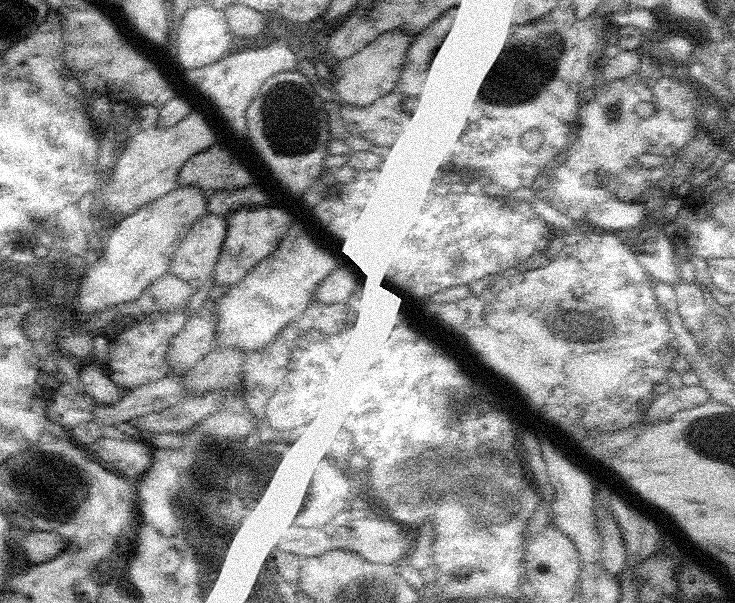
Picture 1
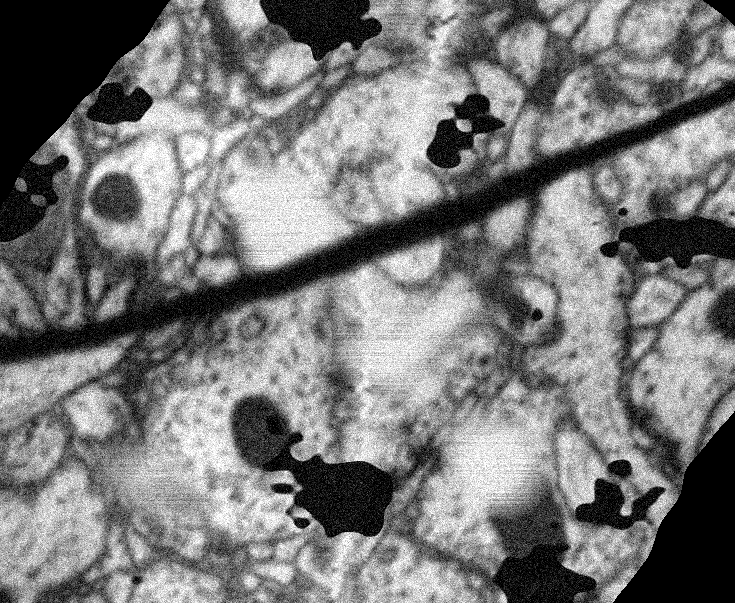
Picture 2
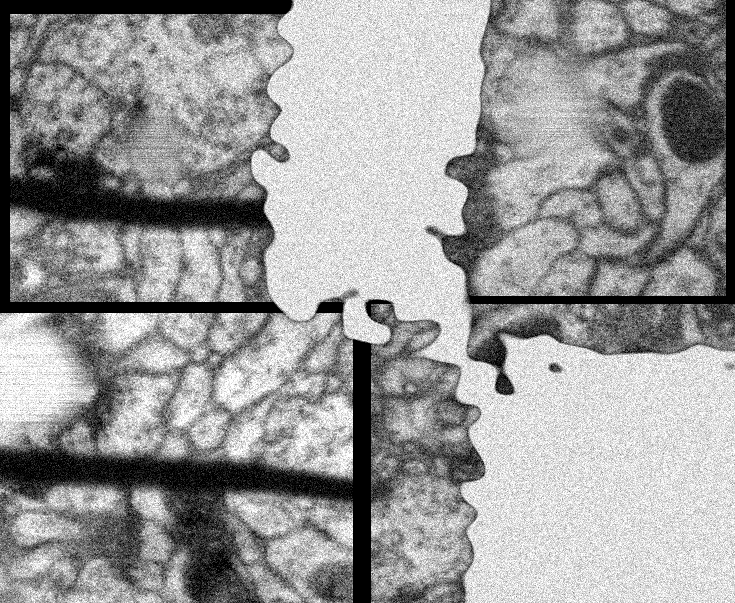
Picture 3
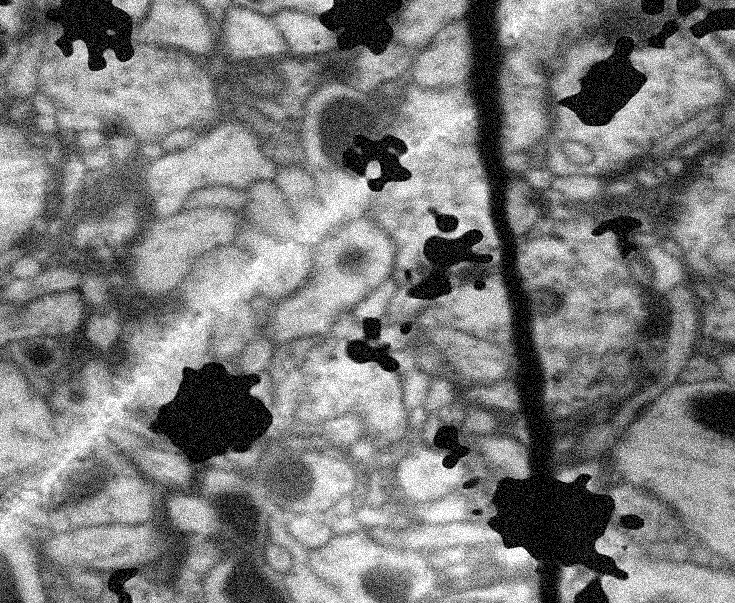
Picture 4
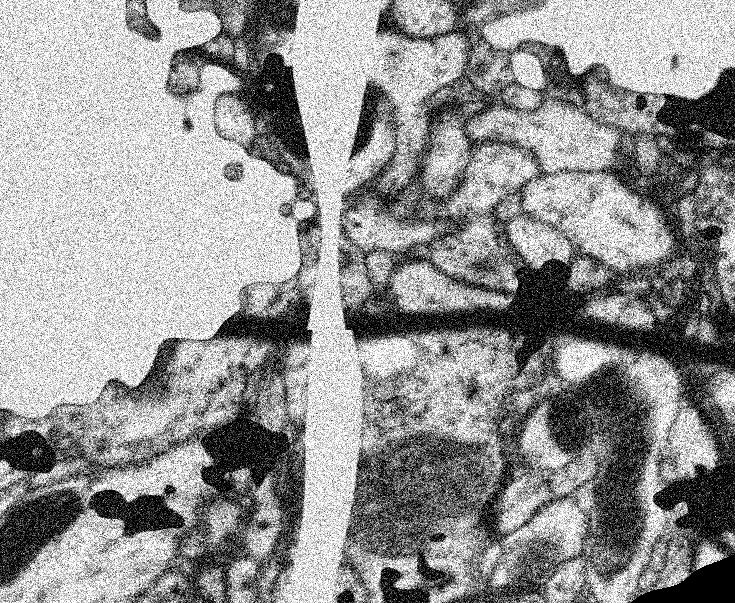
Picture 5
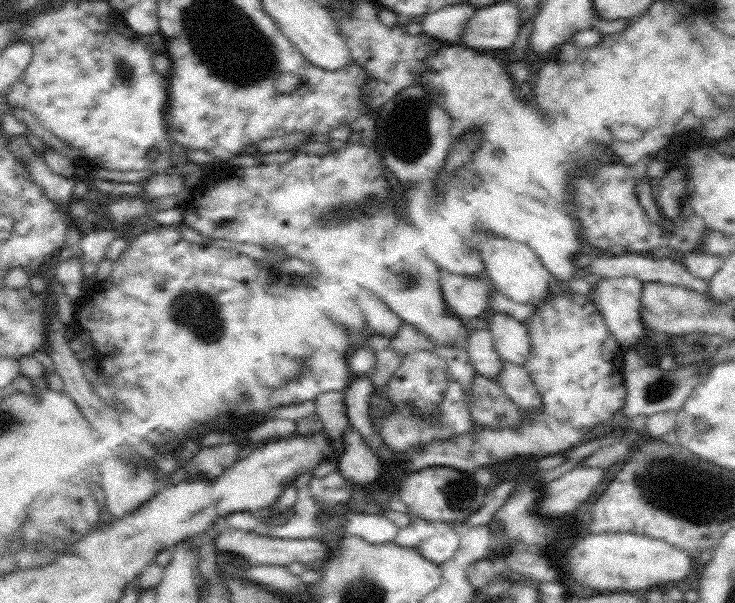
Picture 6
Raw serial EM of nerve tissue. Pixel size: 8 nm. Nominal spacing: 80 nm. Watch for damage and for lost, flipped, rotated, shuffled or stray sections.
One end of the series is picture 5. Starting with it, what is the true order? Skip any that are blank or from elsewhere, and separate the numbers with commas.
5, 1, 3, 4, 6, 2

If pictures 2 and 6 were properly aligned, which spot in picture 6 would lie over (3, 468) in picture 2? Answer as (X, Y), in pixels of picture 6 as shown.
(27, 530)

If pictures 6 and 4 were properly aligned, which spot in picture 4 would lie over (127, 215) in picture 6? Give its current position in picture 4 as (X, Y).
(601, 213)

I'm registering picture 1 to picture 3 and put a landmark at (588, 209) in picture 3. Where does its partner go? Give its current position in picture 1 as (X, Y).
(228, 166)

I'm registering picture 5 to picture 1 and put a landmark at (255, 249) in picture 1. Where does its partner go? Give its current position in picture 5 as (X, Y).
(484, 272)

